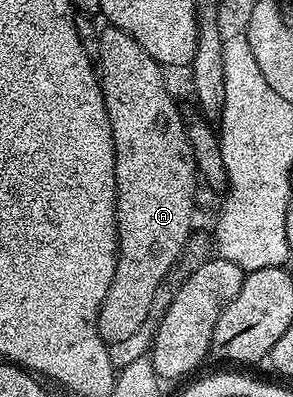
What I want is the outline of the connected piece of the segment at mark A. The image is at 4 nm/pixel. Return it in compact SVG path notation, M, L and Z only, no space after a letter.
M105 26L100 29L101 37L99 38L99 54L96 59L99 61L99 79L101 81L101 89L103 90L103 98L107 106L107 114L109 120L113 124L113 145L115 146L115 178L117 179L117 265L115 266L115 278L111 282L111 290L107 290L107 298L103 298L101 309L99 310L99 318L97 319L97 329L99 334L104 338L105 343L111 345L115 342L123 341L128 338L143 322L147 321L148 310L151 302L154 300L155 292L159 290L162 283L174 270L174 265L181 259L182 252L185 251L191 233L194 231L193 226L193 210L197 204L197 196L199 193L199 177L197 167L195 166L195 158L191 154L191 142L185 133L187 123L186 117L181 117L181 112L177 109L177 104L173 101L173 96L169 93L169 88L165 85L166 73L163 71L162 65L155 62L155 58L151 58L151 54L147 54L147 50L143 50L143 46L139 46L139 42L135 42L135 38L131 38L131 34L127 34L123 30L112 26Z

